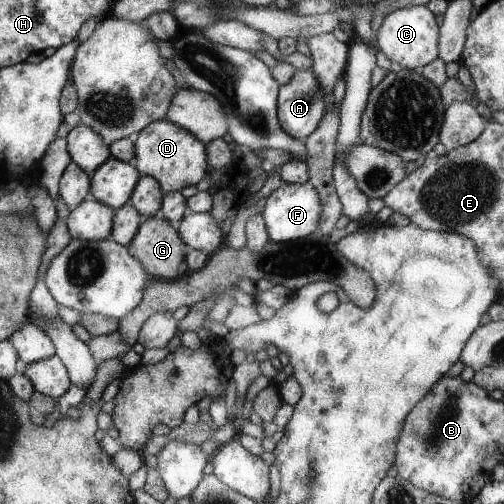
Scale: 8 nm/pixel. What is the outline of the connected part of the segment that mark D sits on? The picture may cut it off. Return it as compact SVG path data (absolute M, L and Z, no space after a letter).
M170 120L153 122L146 126L134 139L135 156L132 161L142 176L154 178L162 193L182 191L189 186L197 186L200 180L208 176L208 162L204 154L204 144L196 136L189 134Z

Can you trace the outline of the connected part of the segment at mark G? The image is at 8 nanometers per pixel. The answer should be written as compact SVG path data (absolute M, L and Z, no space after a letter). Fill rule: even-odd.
M148 217L129 245L149 274L157 279L178 280L186 274L185 242L170 222L161 217Z

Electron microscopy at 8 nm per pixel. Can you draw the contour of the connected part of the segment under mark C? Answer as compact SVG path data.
M424 4L398 8L387 14L376 38L377 48L384 52L395 68L418 71L438 59L438 22L433 11Z

